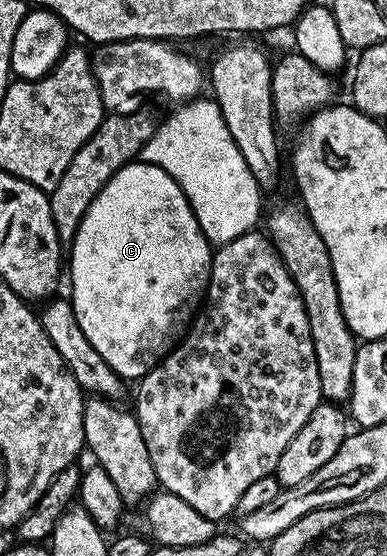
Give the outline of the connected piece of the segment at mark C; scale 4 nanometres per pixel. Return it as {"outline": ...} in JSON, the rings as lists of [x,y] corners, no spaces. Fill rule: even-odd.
{"outline":[[[143,160],[129,162],[94,196],[86,216],[82,216],[82,224],[78,224],[70,250],[70,301],[86,340],[94,344],[98,356],[119,378],[143,378],[181,341],[208,292],[214,250],[182,188],[162,168]]]}

